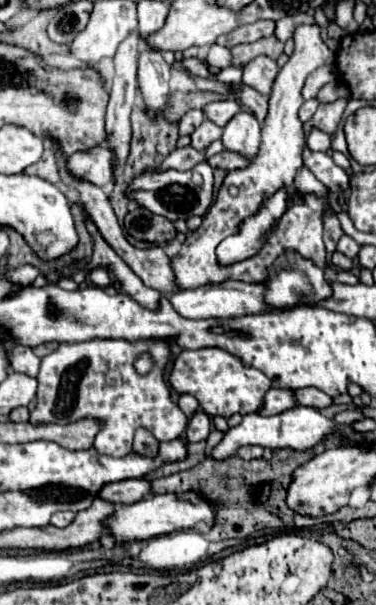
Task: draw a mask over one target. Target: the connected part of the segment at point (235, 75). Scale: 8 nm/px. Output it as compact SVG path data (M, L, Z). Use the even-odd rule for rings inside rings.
M229 67L229 69L223 69L221 73L215 75L215 79L223 81L223 83L239 83L239 81L241 81L241 67Z

